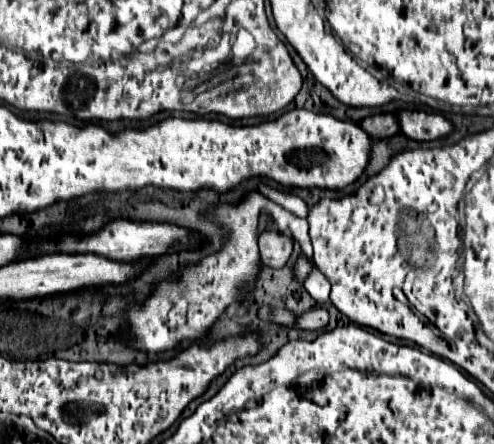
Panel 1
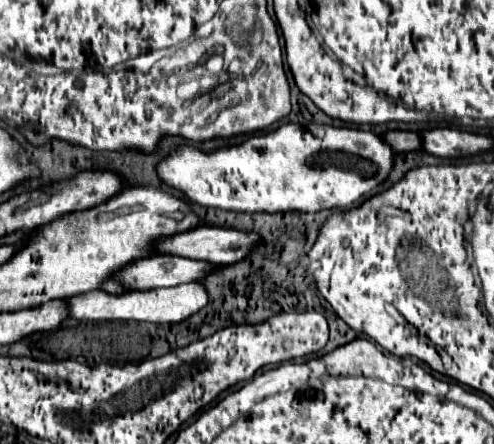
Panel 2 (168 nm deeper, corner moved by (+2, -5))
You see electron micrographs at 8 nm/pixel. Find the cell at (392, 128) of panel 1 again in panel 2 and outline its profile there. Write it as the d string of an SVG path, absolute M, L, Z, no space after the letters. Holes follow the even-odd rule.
M387 131L387 133L383 133L381 137L383 137L385 143L389 143L389 147L391 147L395 153L421 149L419 133L413 133L413 131Z

